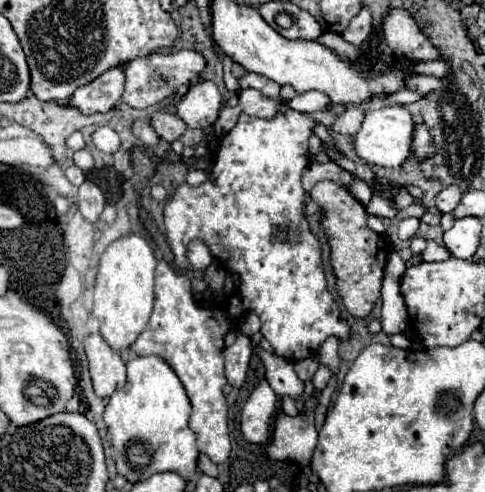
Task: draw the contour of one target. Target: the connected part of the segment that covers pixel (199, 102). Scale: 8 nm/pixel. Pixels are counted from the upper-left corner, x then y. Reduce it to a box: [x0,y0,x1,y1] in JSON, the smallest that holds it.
[178,81,222,127]

